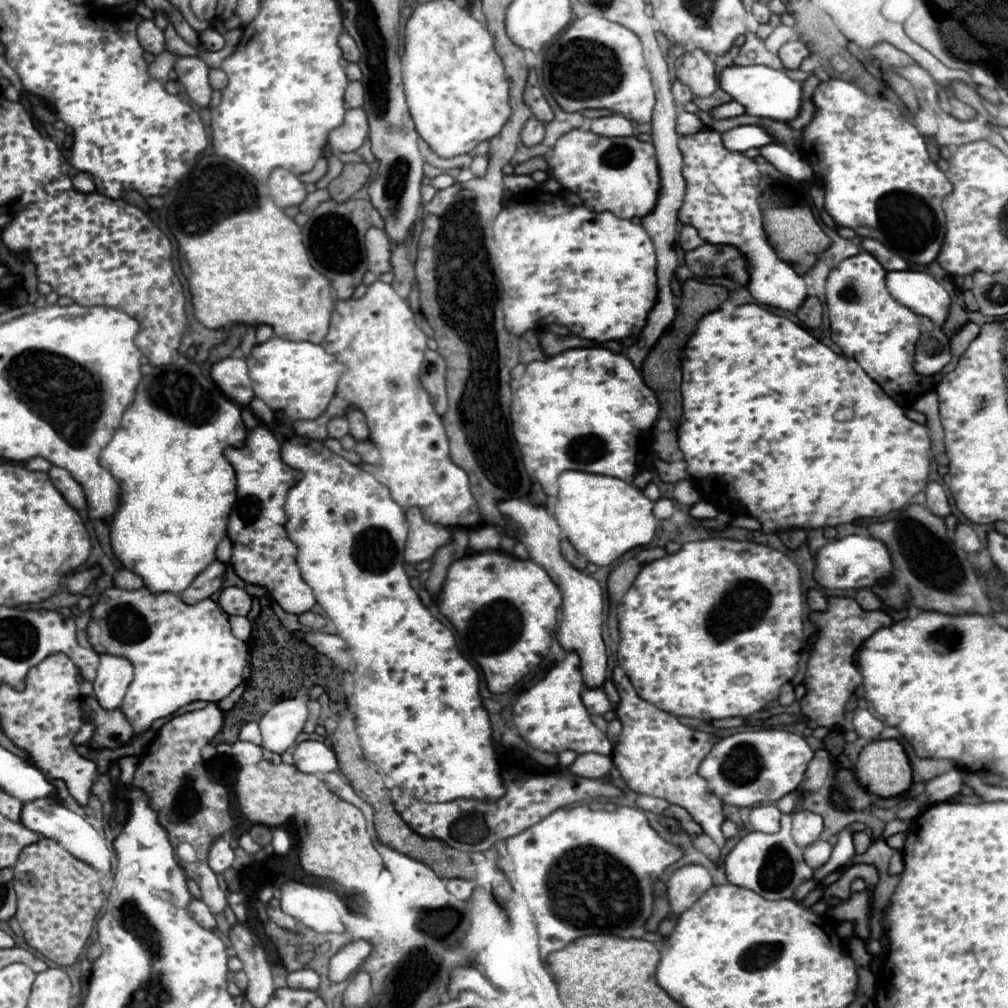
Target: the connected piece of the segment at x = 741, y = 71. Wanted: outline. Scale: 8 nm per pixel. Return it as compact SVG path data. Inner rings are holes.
M730 66L720 76L720 88L746 108L746 114L756 118L770 118L778 122L792 122L800 114L802 86L790 80L784 72L768 66Z

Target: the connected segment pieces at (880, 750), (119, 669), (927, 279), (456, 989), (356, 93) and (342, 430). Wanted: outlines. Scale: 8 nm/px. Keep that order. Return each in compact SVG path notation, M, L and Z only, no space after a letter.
M876 740L870 742L862 748L858 762L856 762L856 770L854 770L858 784L870 794L870 796L878 796L878 798L892 798L898 796L902 792L906 792L912 784L912 768L910 762L904 754L904 748L900 746L900 742L896 740Z
M100 656L98 676L94 680L94 696L104 710L116 710L122 704L126 688L130 686L134 668L126 658L120 656Z
M888 272L888 292L900 304L906 304L914 314L930 318L936 326L942 326L948 318L950 296L948 292L926 272Z
M456 968L452 972L448 992L452 998L456 998L462 990L474 990L480 996L488 998L488 980L476 968Z
M350 82L344 100L346 100L346 108L360 108L364 104L364 86L360 82Z
M334 416L334 418L330 418L328 436L332 436L332 438L342 438L344 434L348 434L348 420L346 420L344 416Z

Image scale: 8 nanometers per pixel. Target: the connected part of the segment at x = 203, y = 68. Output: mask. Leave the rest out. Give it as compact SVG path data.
M182 56L174 62L174 72L178 82L186 88L188 98L198 108L208 108L212 98L212 88L208 84L208 66L198 56Z

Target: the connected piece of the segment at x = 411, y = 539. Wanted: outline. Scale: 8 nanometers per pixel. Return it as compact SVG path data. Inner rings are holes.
M410 508L406 512L406 518L410 522L410 532L408 532L404 560L410 564L430 560L438 548L442 548L452 540L452 532L448 528L426 522L418 508Z

